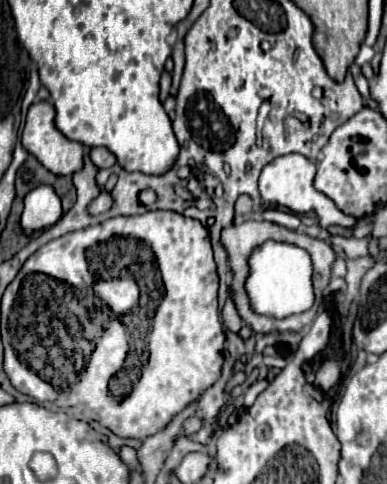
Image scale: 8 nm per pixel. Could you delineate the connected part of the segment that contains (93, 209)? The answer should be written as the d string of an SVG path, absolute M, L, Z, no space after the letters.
M101 191L99 197L95 197L95 199L91 201L91 205L89 205L89 213L91 213L91 215L101 215L101 213L109 211L111 205L113 205L111 195L109 195L107 191Z

